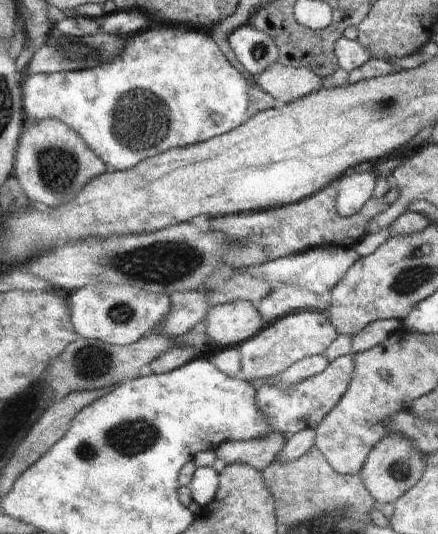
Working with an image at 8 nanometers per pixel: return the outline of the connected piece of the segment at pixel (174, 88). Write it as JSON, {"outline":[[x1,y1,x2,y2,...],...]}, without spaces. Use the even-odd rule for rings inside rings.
{"outline":[[156,25,152,26,149,30,135,34,128,37,123,51,113,59,109,61,107,65,101,65,101,67,95,67,93,69,81,70,77,72,58,72,55,74,30,74,25,83,22,85,24,114,26,121,43,121,47,117,55,117,59,121,63,121,65,125,69,125,81,139,83,143,105,163,109,168,109,171,123,171,127,169,133,169,137,163,149,159,155,155,161,155,169,149,175,149,179,147,187,147,187,145,195,145,203,143,218,135,228,133,237,127,240,127,245,121,250,119,247,108,249,107,249,95,248,84,245,78,229,61,227,57,223,55,223,52,219,49,218,45,213,41,209,35,205,33,199,33,199,31,191,29,187,31,184,29,178,29,175,26],[213,111,219,111,219,115,223,117,221,123,211,121,211,115]]}

